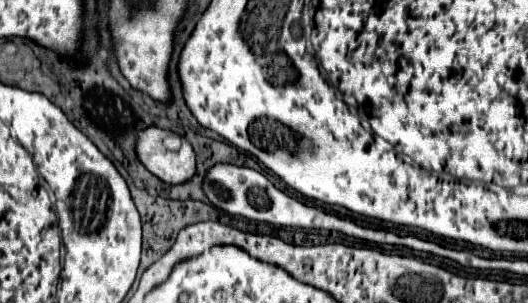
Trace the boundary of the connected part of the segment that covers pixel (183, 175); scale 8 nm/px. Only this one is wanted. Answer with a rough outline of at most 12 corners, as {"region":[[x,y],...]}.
{"region":[[169,130],[139,132],[137,156],[165,184],[195,176],[195,152],[183,140],[167,150]]}

